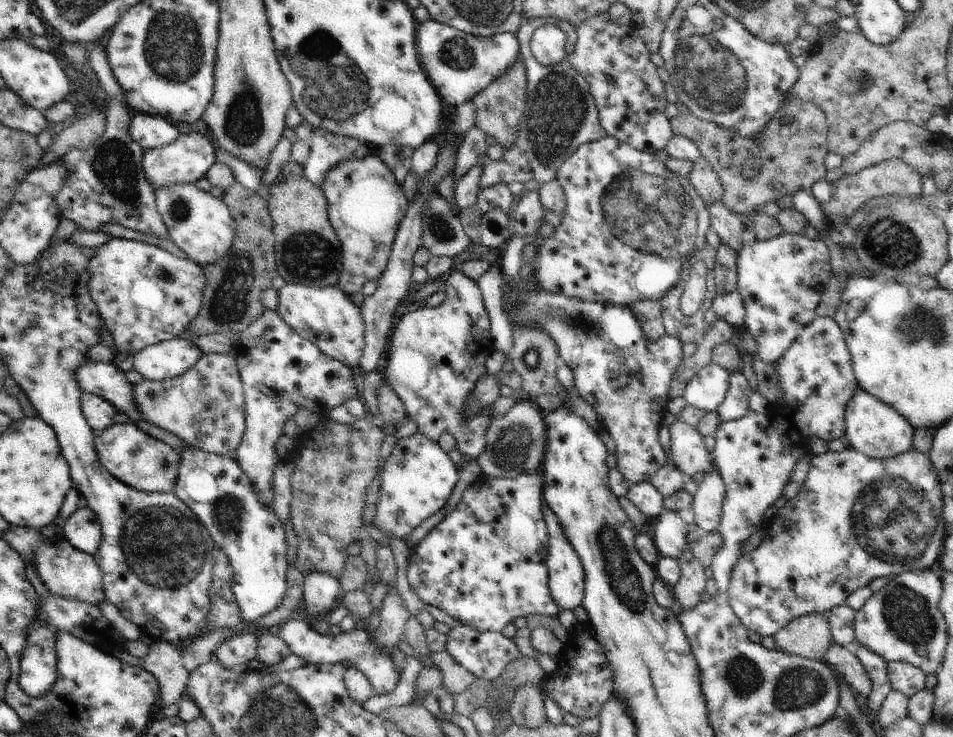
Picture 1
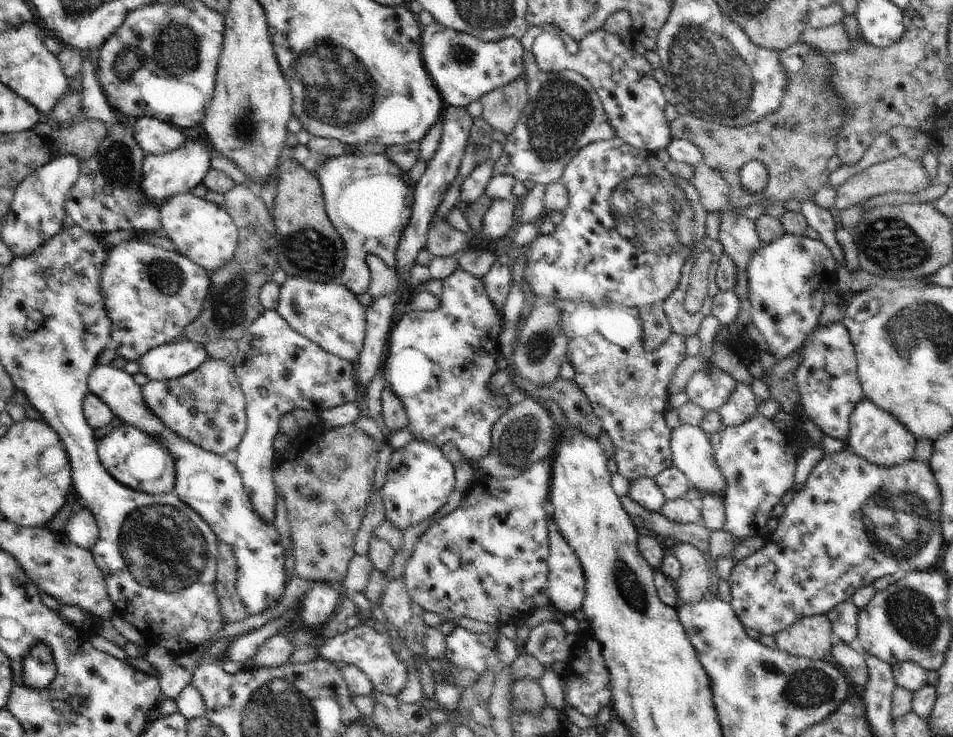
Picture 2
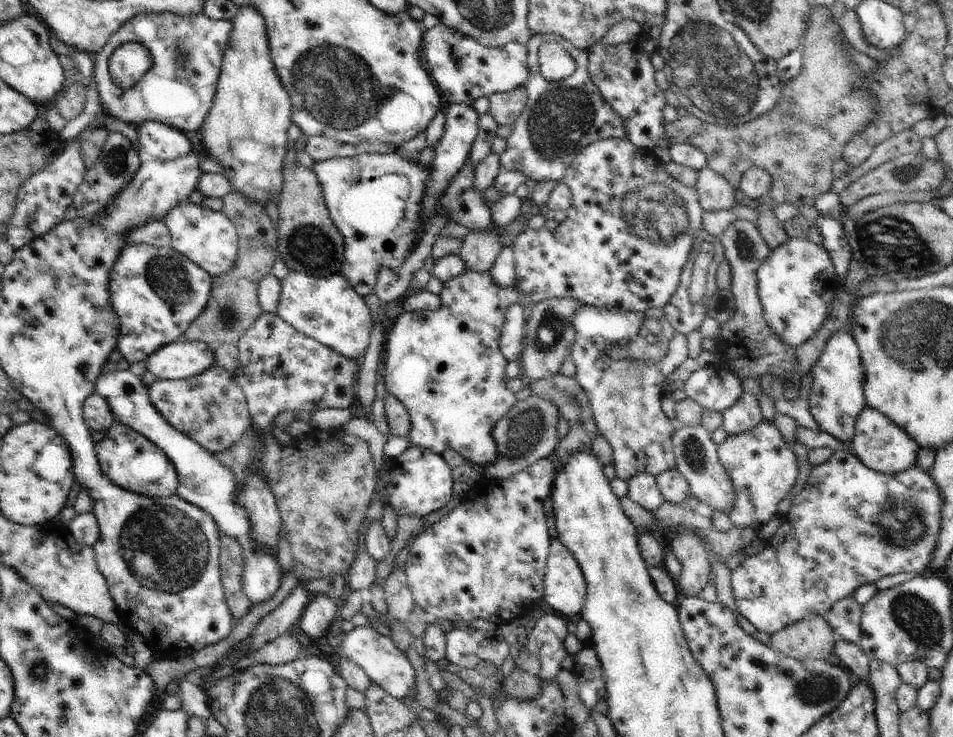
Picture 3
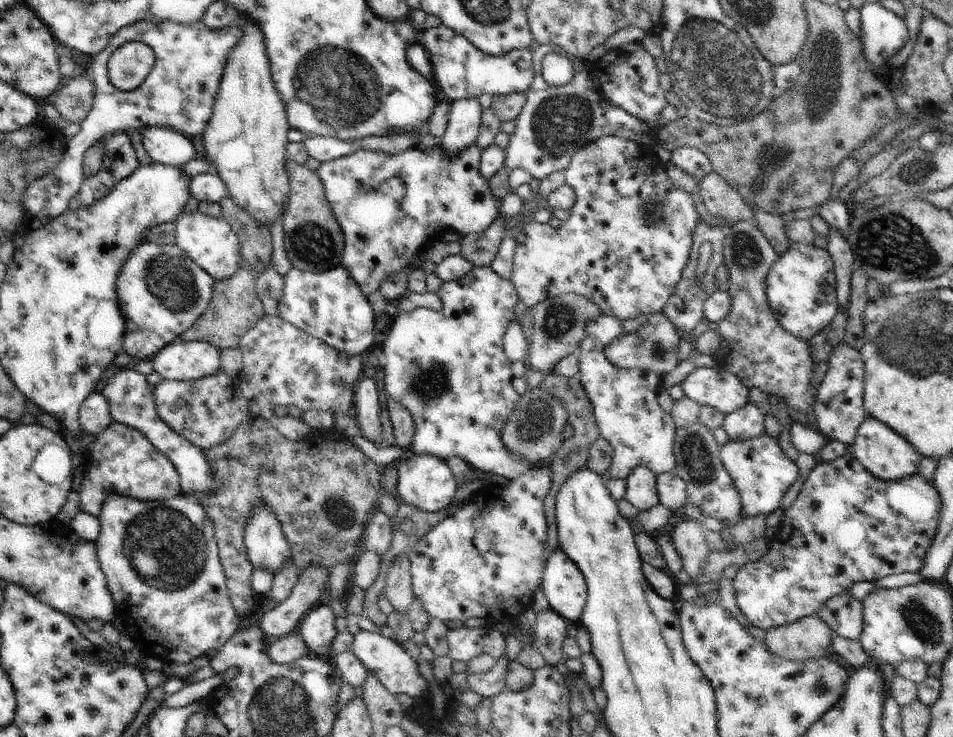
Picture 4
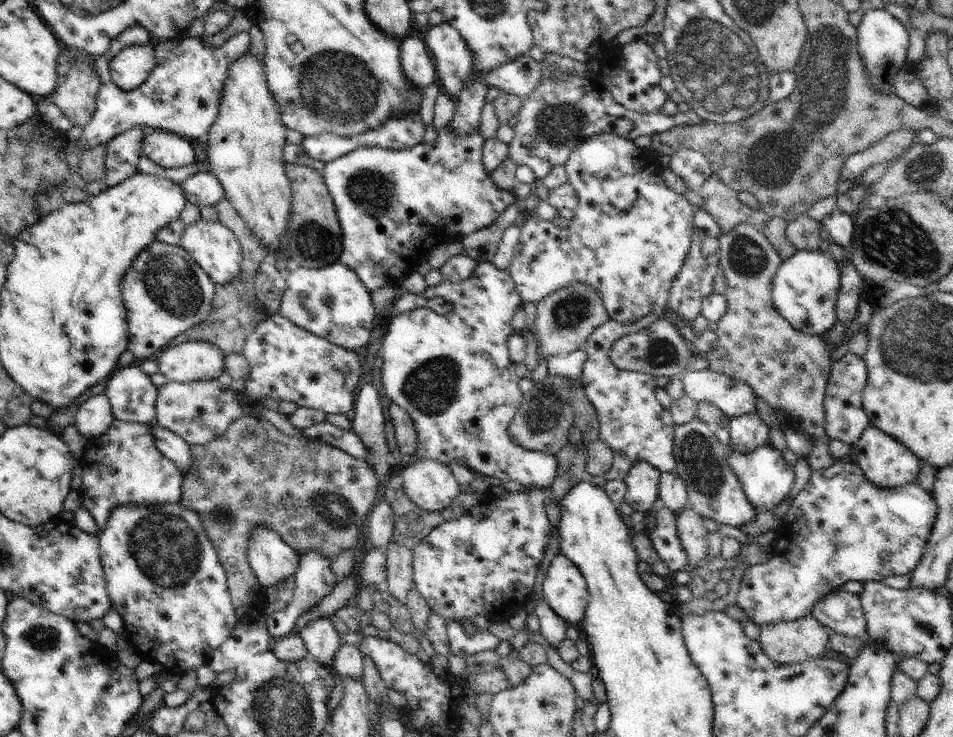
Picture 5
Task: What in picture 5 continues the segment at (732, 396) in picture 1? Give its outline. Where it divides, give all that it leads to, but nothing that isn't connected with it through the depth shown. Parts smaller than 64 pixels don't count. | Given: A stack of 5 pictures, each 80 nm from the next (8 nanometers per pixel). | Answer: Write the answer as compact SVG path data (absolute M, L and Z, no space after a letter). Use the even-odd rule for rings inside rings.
M756 412L732 418L726 427L730 435L728 450L748 454L760 446L771 444L769 426Z

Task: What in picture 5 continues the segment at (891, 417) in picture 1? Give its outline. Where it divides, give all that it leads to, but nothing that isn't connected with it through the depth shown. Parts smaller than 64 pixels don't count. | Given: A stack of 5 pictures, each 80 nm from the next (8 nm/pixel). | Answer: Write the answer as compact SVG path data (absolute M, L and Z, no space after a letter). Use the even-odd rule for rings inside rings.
M868 424L862 432L862 436L858 438L855 446L852 448L851 454L854 461L864 472L864 476L880 488L887 490L906 486L915 482L920 474L921 462L916 458L916 454L912 454L902 442L898 442L896 438L884 434L882 430L878 430L876 426Z

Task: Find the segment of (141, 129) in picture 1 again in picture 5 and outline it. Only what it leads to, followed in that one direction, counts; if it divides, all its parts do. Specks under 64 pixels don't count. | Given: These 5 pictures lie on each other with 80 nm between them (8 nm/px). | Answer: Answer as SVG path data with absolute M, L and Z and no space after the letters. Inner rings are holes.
M149 130L142 140L141 152L164 169L182 168L196 161L188 139L166 130Z

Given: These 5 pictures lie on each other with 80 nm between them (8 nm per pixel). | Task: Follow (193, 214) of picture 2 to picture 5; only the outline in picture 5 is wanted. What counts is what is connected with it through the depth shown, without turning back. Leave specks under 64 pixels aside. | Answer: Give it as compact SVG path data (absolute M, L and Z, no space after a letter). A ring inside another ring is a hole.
M201 218L193 224L186 225L178 245L194 258L194 261L214 280L215 284L228 284L240 275L243 260L242 246L230 228L220 222L208 222Z

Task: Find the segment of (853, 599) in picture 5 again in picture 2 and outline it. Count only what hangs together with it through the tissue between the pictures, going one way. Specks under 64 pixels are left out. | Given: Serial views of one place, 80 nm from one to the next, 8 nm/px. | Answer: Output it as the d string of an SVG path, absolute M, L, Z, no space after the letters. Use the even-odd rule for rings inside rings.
M846 600L825 614L825 617L831 622L835 641L850 644L858 636L859 610L851 600Z

